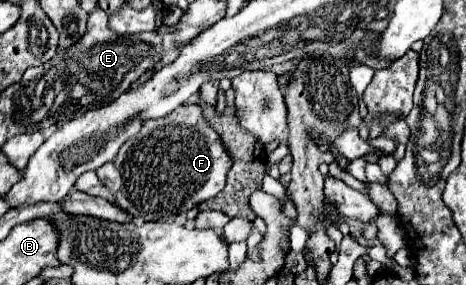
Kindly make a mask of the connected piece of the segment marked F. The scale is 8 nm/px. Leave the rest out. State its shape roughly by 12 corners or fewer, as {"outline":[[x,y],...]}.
{"outline":[[200,105],[144,121],[96,175],[144,221],[226,185]]}

